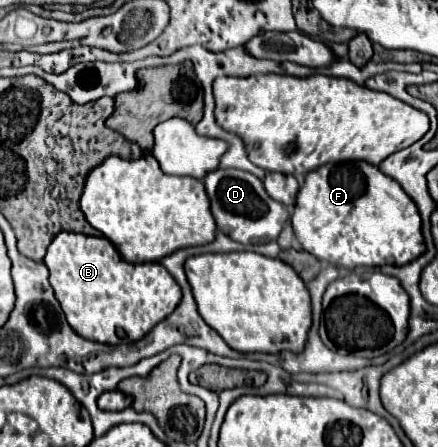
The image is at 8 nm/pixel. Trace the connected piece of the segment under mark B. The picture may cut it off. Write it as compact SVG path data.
M61 232L49 244L45 254L45 266L49 268L49 282L55 290L55 298L59 300L69 326L83 338L103 342L103 344L129 344L141 340L157 322L169 316L173 308L181 300L181 288L171 278L171 274L159 264L129 264L125 262L115 246L103 236L87 236Z

